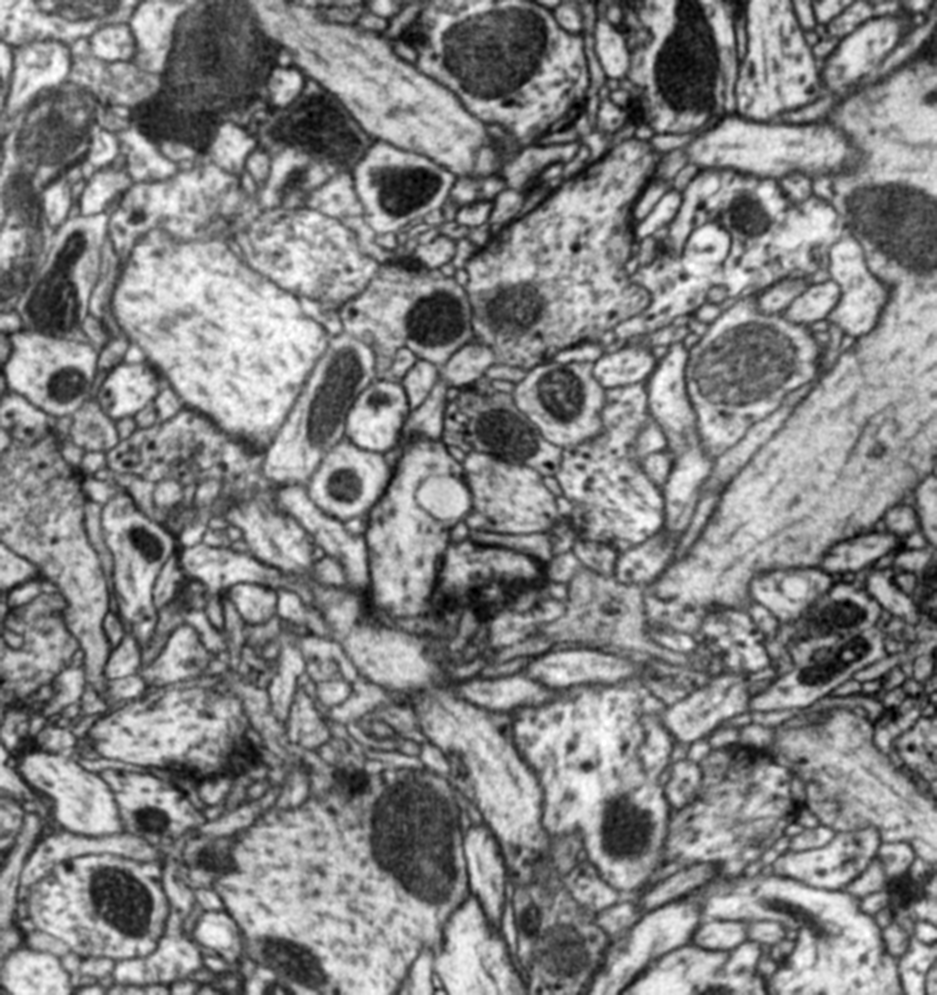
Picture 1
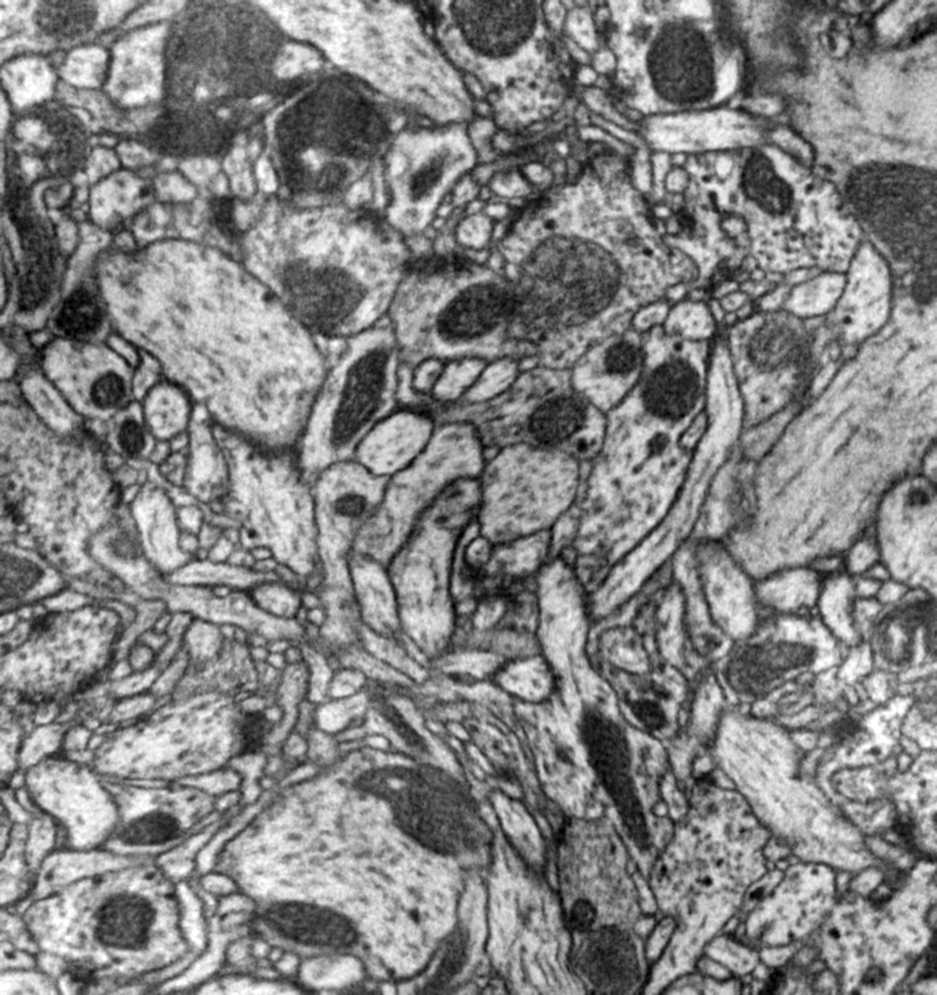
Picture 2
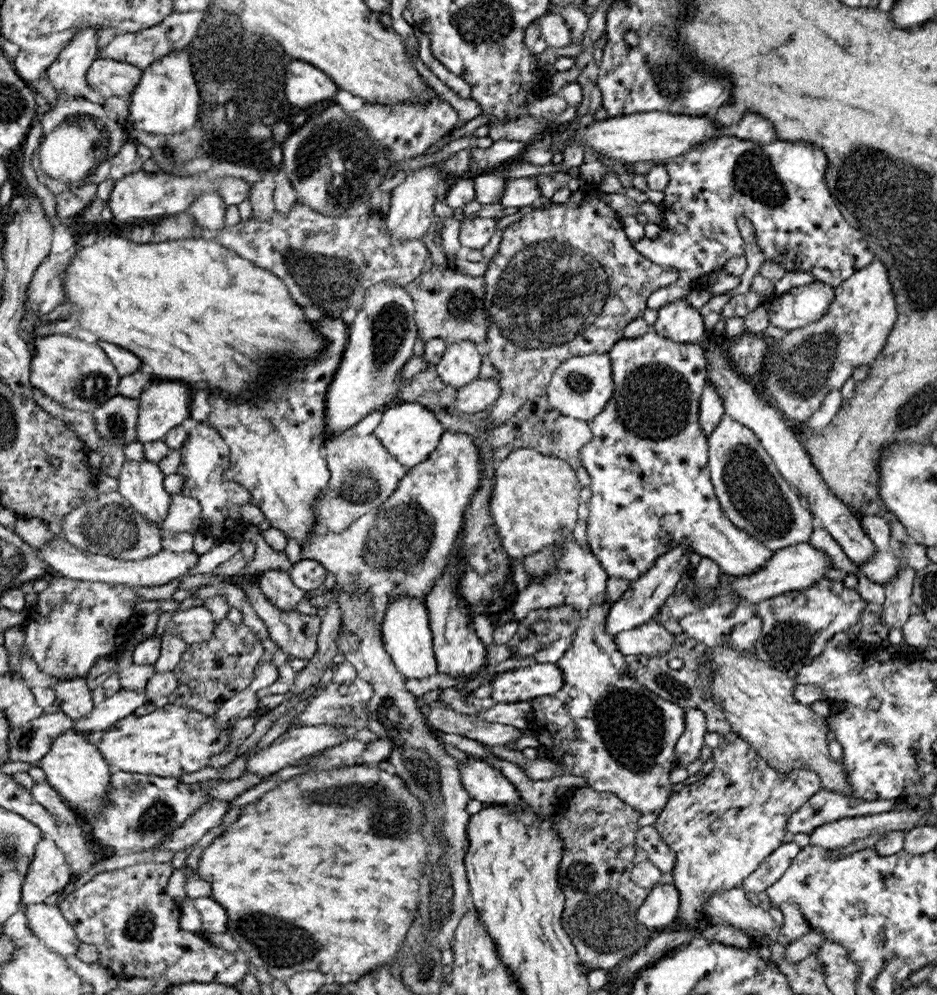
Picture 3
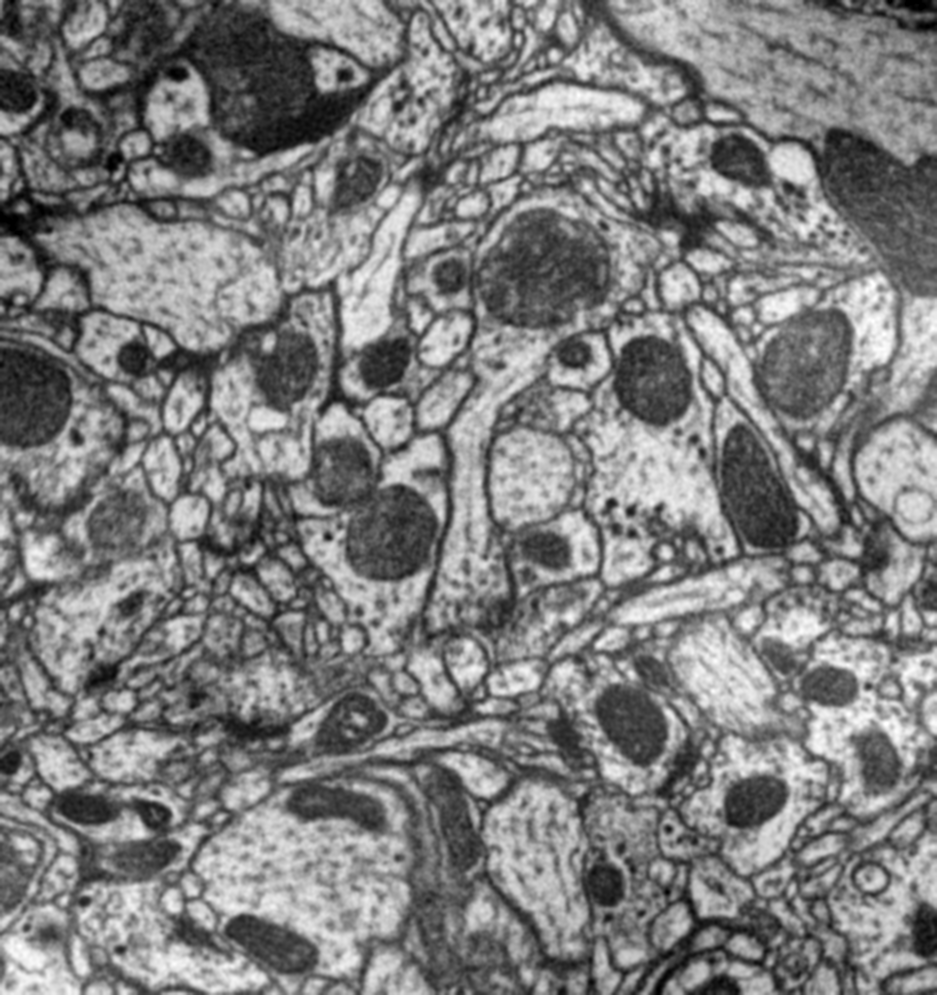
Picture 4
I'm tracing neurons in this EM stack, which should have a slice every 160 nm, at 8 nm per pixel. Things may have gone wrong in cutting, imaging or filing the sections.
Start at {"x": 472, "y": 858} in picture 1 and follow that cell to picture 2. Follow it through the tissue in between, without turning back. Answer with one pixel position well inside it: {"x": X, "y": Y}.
{"x": 519, "y": 826}

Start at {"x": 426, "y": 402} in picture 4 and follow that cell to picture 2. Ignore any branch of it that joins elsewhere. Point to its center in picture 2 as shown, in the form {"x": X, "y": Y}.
{"x": 500, "y": 375}

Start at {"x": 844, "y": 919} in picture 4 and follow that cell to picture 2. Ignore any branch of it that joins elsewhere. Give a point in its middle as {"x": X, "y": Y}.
{"x": 850, "y": 933}

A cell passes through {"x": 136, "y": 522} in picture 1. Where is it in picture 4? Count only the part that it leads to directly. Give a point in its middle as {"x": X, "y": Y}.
{"x": 163, "y": 464}

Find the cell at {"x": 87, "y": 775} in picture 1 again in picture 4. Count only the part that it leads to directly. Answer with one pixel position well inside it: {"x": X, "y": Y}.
{"x": 59, "y": 765}

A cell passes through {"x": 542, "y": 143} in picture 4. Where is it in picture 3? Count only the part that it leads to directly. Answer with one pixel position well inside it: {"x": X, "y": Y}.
{"x": 522, "y": 193}

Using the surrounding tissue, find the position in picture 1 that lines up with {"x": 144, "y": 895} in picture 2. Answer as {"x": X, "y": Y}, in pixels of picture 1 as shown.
{"x": 139, "y": 882}

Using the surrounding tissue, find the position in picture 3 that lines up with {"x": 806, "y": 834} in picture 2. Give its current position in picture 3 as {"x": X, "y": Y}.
{"x": 835, "y": 804}

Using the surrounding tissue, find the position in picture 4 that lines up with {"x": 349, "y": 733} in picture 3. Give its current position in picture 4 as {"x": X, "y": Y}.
{"x": 351, "y": 737}

